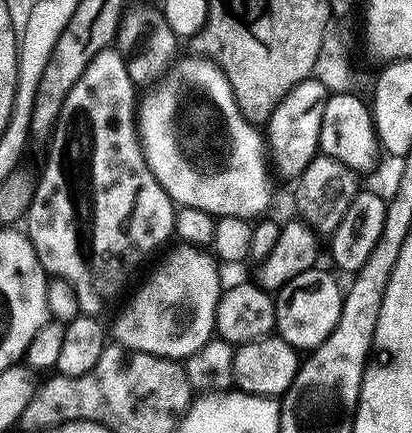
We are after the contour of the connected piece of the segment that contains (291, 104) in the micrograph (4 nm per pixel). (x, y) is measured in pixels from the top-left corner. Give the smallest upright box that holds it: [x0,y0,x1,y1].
[265,80,329,179]

